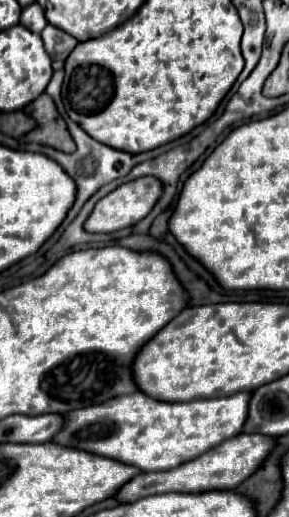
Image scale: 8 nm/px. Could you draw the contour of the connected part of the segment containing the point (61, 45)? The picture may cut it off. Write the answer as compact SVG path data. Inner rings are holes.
M51 24L41 32L41 38L45 42L45 50L51 56L51 60L65 60L67 54L77 44L77 38L73 38L71 34L67 34L67 32L51 26Z

